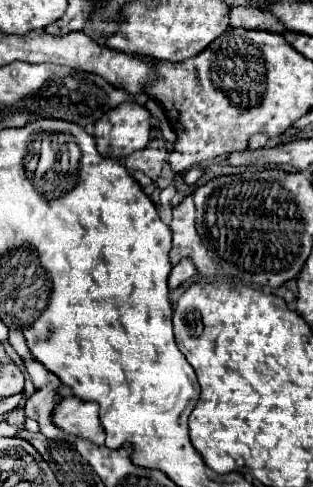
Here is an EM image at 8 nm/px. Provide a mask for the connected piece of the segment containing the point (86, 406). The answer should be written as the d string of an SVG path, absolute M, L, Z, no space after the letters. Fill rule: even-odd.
M64 396L50 412L52 424L58 426L60 430L72 434L72 436L82 436L84 440L104 446L104 428L100 426L98 420L98 404L96 402L86 402L76 396Z

